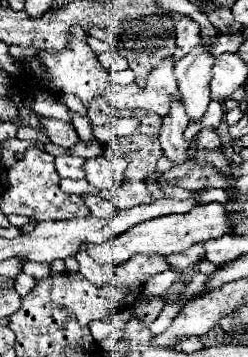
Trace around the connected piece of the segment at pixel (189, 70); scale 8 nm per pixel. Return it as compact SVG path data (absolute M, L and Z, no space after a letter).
M201 41L189 55L175 61L173 73L179 83L181 99L185 103L185 111L189 115L191 123L197 123L203 119L207 107L209 107L209 83L211 83L211 67L215 57L205 51L205 45L209 41Z

